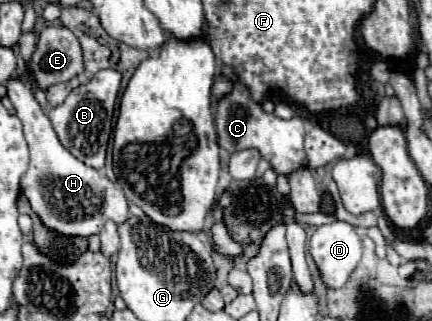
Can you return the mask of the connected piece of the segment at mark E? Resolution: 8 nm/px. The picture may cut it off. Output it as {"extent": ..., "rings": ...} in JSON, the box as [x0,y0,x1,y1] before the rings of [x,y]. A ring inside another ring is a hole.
{"extent":[27,27,83,89],"rings":[[[45,27],[39,33],[37,49],[27,61],[27,71],[39,89],[69,81],[83,73],[83,57],[77,37],[67,27]]]}

